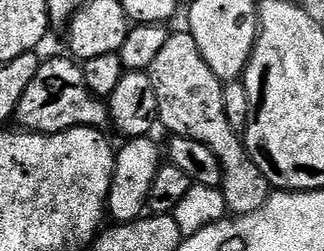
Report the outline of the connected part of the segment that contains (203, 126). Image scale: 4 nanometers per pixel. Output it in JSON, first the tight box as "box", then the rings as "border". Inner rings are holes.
{"box":[150,31,270,217],"border":[[[173,31],[169,35],[166,46],[162,46],[158,58],[154,58],[150,75],[154,82],[154,94],[158,94],[159,127],[164,127],[172,136],[194,138],[194,142],[202,142],[202,146],[210,146],[210,150],[216,152],[220,169],[224,172],[222,191],[227,211],[233,217],[238,217],[262,210],[270,195],[266,174],[254,166],[244,148],[241,133],[230,126],[226,106],[222,106],[224,84],[214,70],[206,66],[198,50],[198,42],[194,42],[188,31]]]}

